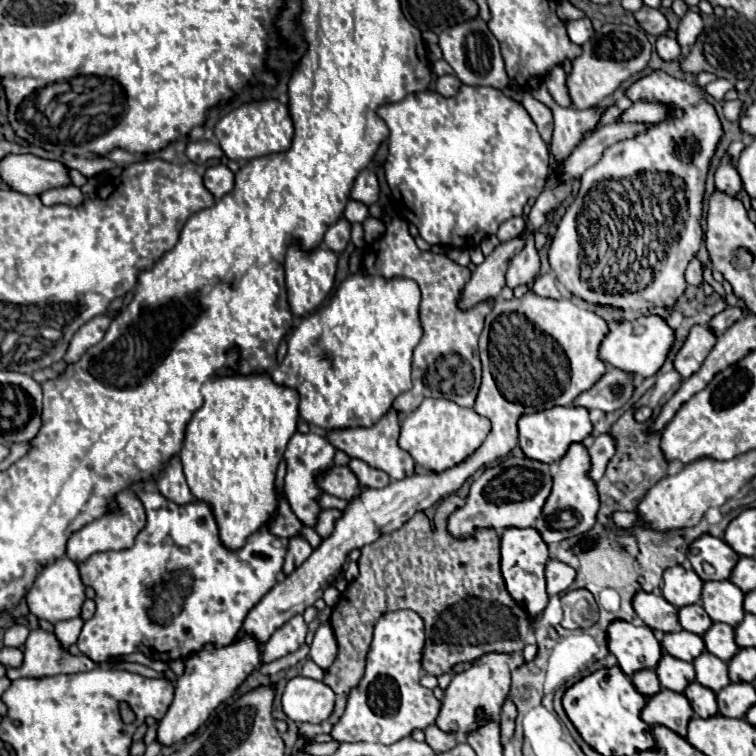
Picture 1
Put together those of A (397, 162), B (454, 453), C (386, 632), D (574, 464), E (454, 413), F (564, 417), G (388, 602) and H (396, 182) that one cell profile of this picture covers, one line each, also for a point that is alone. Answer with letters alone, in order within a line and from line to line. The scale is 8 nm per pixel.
A H
B E
C
D
F
G

